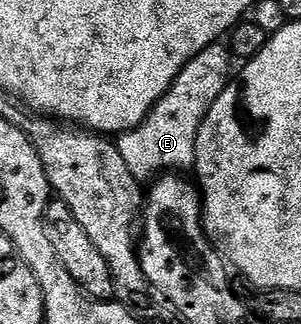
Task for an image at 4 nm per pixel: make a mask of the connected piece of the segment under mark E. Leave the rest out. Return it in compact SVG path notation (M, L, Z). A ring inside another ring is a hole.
M218 42L203 49L183 66L167 94L163 94L147 118L130 132L122 132L116 137L119 154L123 154L123 162L127 162L127 170L131 170L136 180L153 182L162 174L188 173L188 168L190 171L196 165L195 142L199 138L199 126L203 126L203 118L207 118L215 98L219 98L231 82L229 60L231 53L224 43Z

